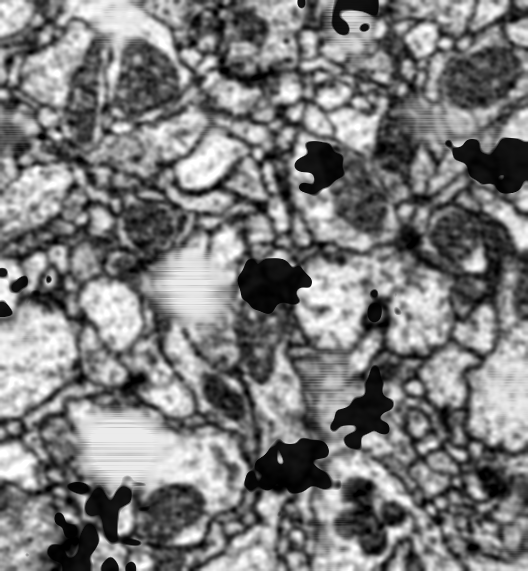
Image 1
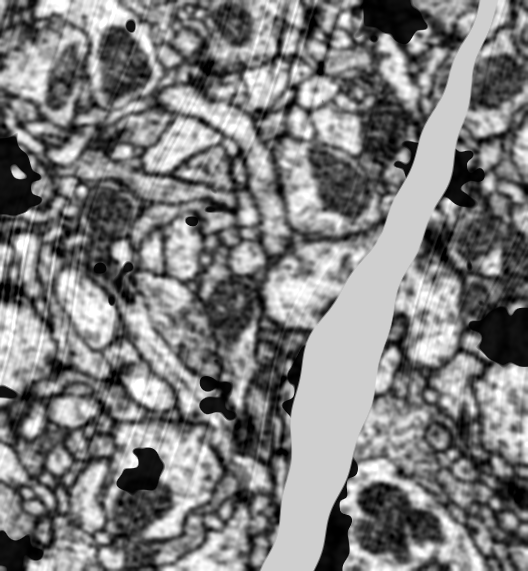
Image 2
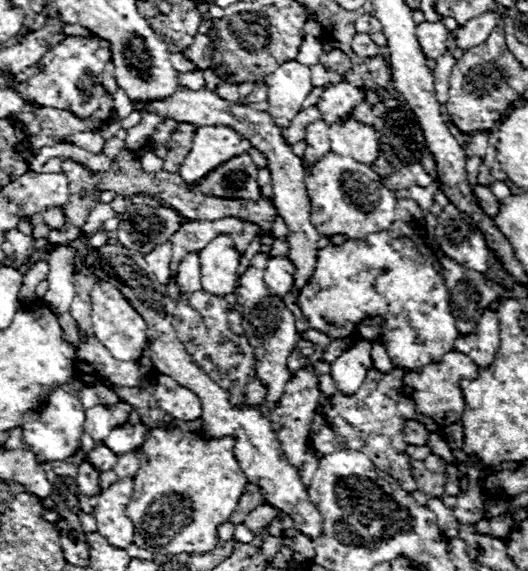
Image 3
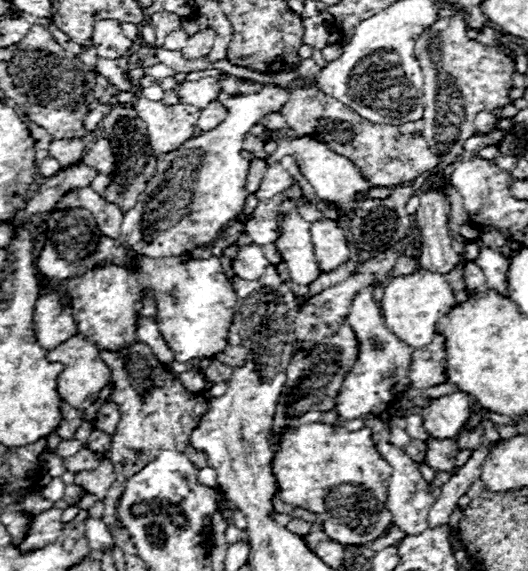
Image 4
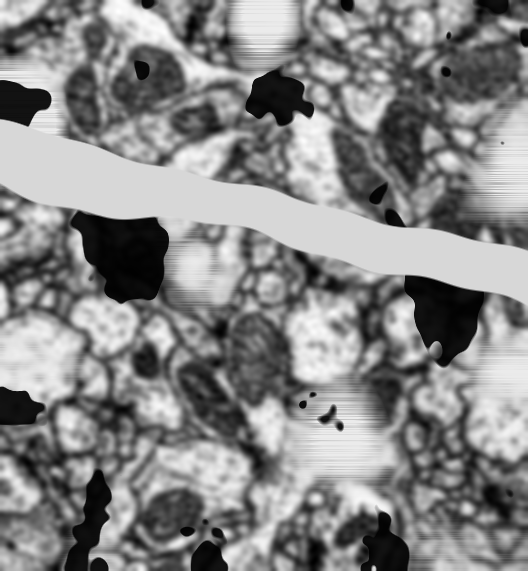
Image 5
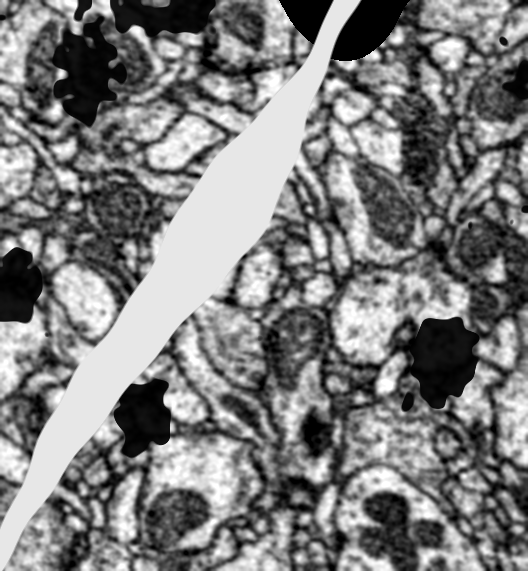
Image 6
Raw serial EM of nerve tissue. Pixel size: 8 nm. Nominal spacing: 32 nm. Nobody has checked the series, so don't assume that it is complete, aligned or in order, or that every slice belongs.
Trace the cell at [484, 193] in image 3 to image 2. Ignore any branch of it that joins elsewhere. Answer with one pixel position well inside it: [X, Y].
[501, 206]

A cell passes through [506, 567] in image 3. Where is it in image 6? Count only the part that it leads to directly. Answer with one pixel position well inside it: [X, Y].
[527, 566]

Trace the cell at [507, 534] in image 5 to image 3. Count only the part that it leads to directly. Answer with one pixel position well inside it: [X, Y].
[523, 549]

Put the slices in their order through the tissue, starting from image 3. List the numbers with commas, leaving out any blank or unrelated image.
3, 2, 6, 1, 4, 5

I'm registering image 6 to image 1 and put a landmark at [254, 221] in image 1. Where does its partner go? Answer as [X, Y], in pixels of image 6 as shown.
[295, 244]

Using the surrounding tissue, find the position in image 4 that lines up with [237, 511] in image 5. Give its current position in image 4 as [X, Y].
[287, 501]

